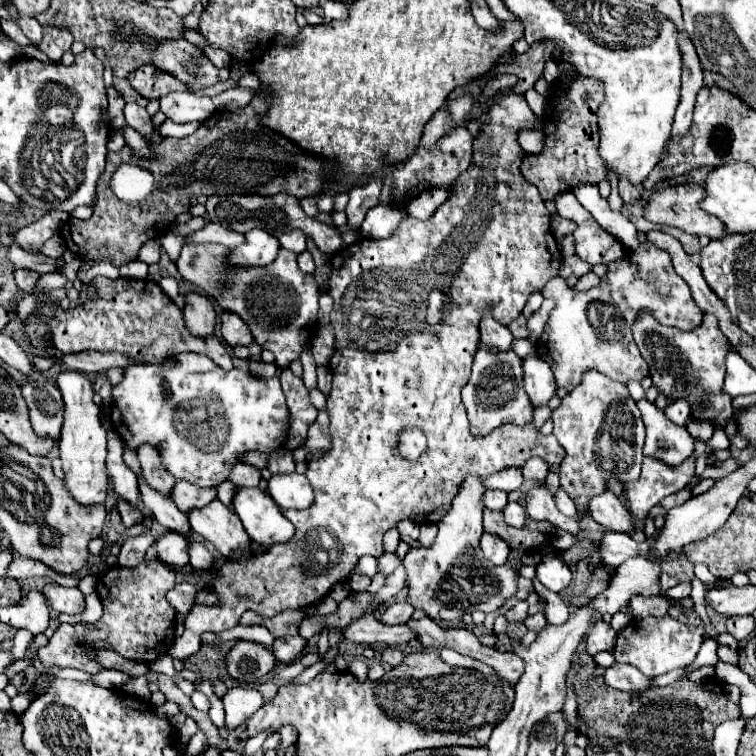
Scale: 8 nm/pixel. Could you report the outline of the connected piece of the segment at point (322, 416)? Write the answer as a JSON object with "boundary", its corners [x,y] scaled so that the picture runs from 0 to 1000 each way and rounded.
{"boundary":[[[426,541],[421,544],[418,560],[407,567],[407,578],[402,591],[389,597],[392,610],[410,610],[413,604],[421,604],[426,594],[434,591],[434,544]]]}

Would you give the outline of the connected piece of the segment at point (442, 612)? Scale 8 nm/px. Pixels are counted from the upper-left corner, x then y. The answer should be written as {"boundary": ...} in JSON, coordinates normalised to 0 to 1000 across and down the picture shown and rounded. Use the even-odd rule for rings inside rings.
{"boundary":[[[619,628],[614,634],[614,639],[608,642],[598,671],[593,673],[593,679],[585,684],[585,689],[579,689],[579,708],[574,713],[574,721],[561,726],[561,724],[545,724],[540,726],[537,737],[534,737],[534,750],[540,753],[540,795],[545,795],[545,800],[550,800],[550,806],[561,806],[563,813],[569,819],[582,819],[582,821],[603,821],[611,819],[616,811],[627,811],[627,808],[656,808],[659,803],[667,800],[667,792],[677,790],[677,784],[683,784],[683,755],[675,747],[664,747],[656,750],[651,747],[646,739],[640,739],[635,724],[632,724],[632,713],[638,708],[638,676],[640,676],[640,655],[643,655],[643,644],[640,644],[640,631],[632,628]]]}

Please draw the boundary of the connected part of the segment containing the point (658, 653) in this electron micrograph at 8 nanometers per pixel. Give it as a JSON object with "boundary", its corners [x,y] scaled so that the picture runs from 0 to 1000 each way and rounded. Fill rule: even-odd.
{"boundary":[[[884,813],[854,816],[854,819],[833,824],[828,832],[823,832],[817,837],[810,866],[817,877],[833,877],[833,880],[844,882],[849,890],[854,890],[857,896],[868,896],[881,888],[889,888],[894,882],[913,880],[918,874],[929,848],[931,848],[929,829],[899,824],[897,819],[889,819]]]}

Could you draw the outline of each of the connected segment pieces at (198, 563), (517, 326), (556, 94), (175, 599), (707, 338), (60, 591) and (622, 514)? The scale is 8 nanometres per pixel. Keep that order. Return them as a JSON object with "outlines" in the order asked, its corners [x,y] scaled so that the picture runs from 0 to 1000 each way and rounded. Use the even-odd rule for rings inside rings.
{"outlines":[[[[254,710],[254,716],[257,718],[251,721],[251,747],[265,755],[278,755],[283,747],[280,731],[272,726],[272,721],[267,721],[267,716],[262,716],[257,710]]],[[[689,415],[684,422],[673,429],[673,435],[680,446],[698,446],[698,435],[696,435],[696,421]]],[[[762,99],[749,115],[730,112],[725,144],[720,152],[720,197],[709,205],[696,202],[688,218],[696,239],[712,247],[720,266],[735,261],[735,255],[751,253],[767,242],[794,242],[802,237],[799,213],[794,213],[791,197],[791,160],[786,144],[791,144],[794,110],[783,102]]],[[[241,769],[241,771],[233,771],[233,774],[220,784],[220,792],[222,792],[225,800],[233,806],[233,811],[238,811],[238,813],[246,816],[249,808],[254,806],[254,800],[257,800],[259,784],[262,784],[259,774]]],[[[849,409],[836,430],[839,451],[860,483],[860,499],[865,509],[884,525],[884,528],[913,528],[915,533],[915,554],[939,554],[947,562],[960,562],[966,552],[971,552],[968,528],[952,520],[958,507],[958,472],[968,456],[963,454],[960,443],[952,438],[947,419],[939,414],[931,417],[931,425],[918,438],[902,438],[894,433],[873,430],[860,409]]],[[[63,771],[56,784],[63,792],[63,800],[77,808],[77,811],[90,811],[90,813],[106,813],[111,811],[111,787],[103,776],[79,776],[74,771]]],[[[807,647],[794,655],[780,657],[778,673],[780,673],[783,687],[802,700],[810,700],[810,702],[833,702],[836,700],[836,684],[831,673]]]]}

